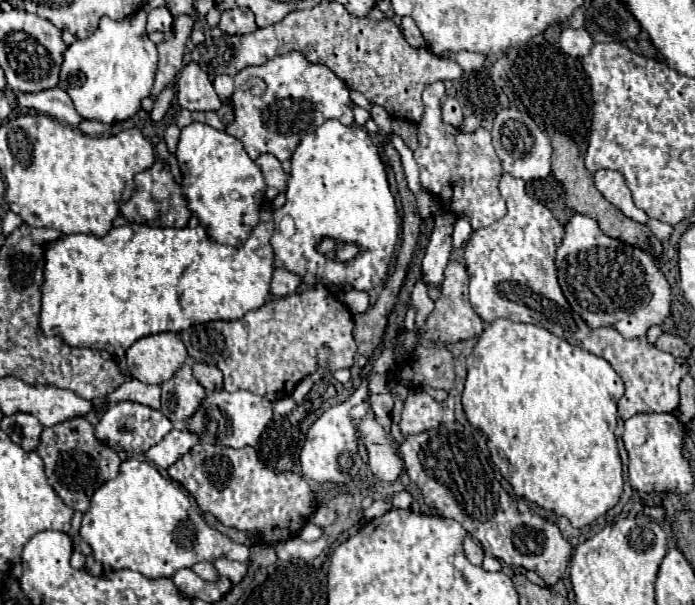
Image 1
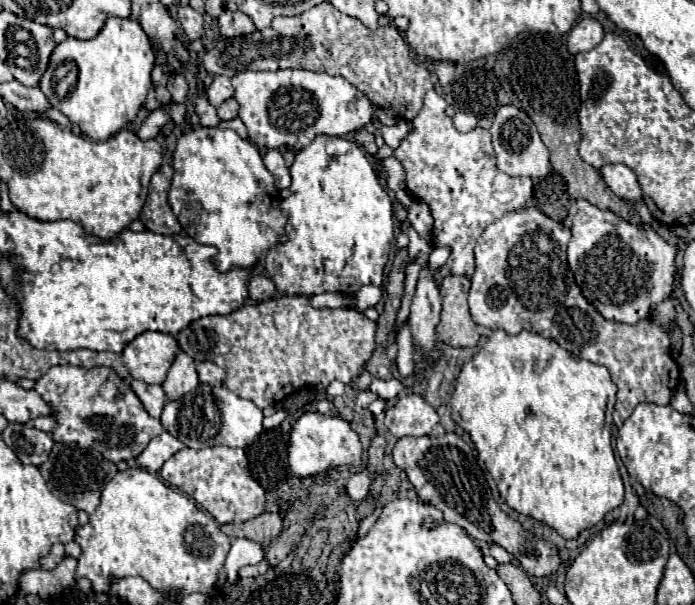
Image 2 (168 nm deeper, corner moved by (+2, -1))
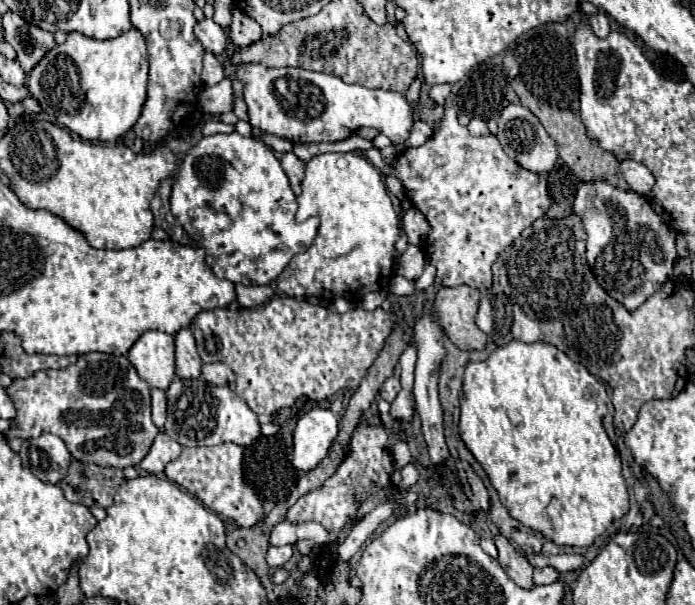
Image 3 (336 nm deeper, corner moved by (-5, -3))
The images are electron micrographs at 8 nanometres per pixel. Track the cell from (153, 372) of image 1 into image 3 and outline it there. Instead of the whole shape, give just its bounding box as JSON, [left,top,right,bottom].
[127,331,175,391]

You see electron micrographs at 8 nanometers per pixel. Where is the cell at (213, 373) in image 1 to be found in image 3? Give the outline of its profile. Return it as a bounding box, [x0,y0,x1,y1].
[201,363,233,385]

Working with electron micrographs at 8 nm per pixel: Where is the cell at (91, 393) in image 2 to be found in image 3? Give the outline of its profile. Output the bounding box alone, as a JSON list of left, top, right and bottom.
[7,353,159,469]

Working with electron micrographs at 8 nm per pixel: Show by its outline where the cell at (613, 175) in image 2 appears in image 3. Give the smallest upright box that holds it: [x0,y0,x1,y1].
[621,159,655,195]

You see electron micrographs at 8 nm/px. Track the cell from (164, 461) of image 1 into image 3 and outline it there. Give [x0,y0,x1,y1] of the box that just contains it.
[139,431,183,475]

